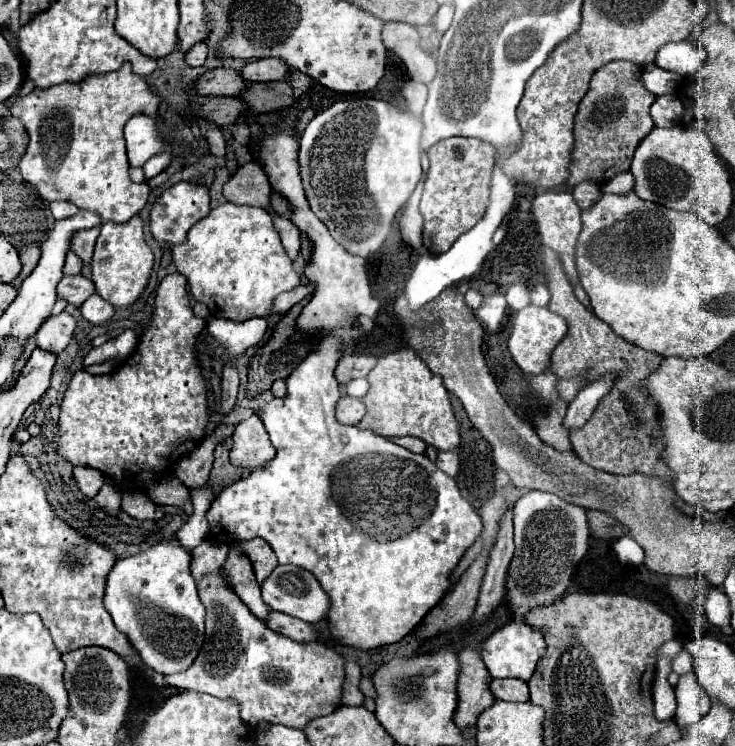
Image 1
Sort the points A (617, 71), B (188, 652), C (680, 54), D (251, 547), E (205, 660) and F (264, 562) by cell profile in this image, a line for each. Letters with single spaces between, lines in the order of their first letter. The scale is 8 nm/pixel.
A
B
C
D F
E

